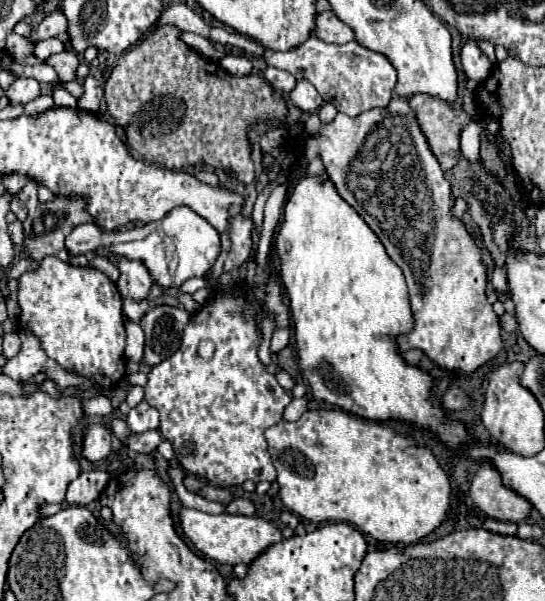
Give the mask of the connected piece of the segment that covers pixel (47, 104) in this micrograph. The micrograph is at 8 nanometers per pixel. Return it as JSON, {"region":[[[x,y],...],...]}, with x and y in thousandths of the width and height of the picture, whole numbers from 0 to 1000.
{"region":[[[68,160],[64,166],[57,166],[57,170],[50,170],[46,173],[46,190],[53,190],[53,193],[64,193],[64,190],[72,190],[72,186],[83,186],[83,183],[90,183],[97,176],[97,163],[94,160]]]}

